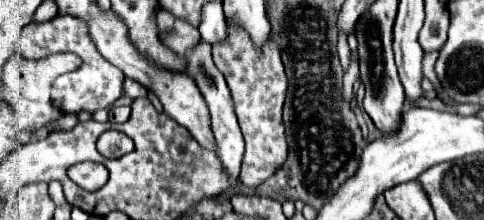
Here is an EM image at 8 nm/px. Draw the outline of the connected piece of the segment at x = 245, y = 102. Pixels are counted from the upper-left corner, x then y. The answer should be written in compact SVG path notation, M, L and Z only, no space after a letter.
M227 19L227 37L213 45L213 61L225 75L225 81L231 89L235 115L245 137L245 157L239 179L247 187L259 187L283 167L289 155L289 143L283 127L283 103L289 83L281 63L279 45L271 35L263 47L255 47L243 27L237 27L233 19Z

